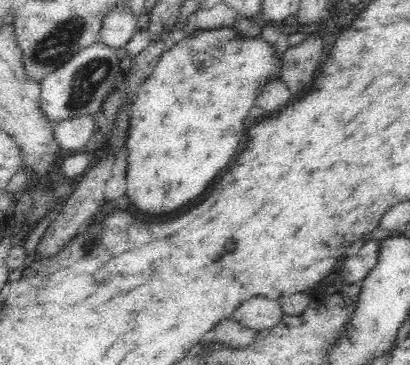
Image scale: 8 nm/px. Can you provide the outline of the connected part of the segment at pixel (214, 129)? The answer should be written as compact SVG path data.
M234 27L214 28L202 30L199 34L188 35L182 40L173 44L168 50L165 50L158 59L158 62L152 66L150 75L142 81L138 87L137 96L130 106L130 134L128 134L128 170L126 170L126 178L128 178L128 200L136 210L148 212L148 214L168 214L178 210L180 206L188 204L190 200L198 198L206 188L206 184L210 184L220 170L224 170L232 158L236 156L236 150L240 146L240 142L244 140L244 118L248 116L248 112L252 110L254 102L256 102L256 94L258 90L270 80L278 76L278 64L280 59L276 57L276 47L270 43L270 39L260 35L240 37L240 31L236 31Z

